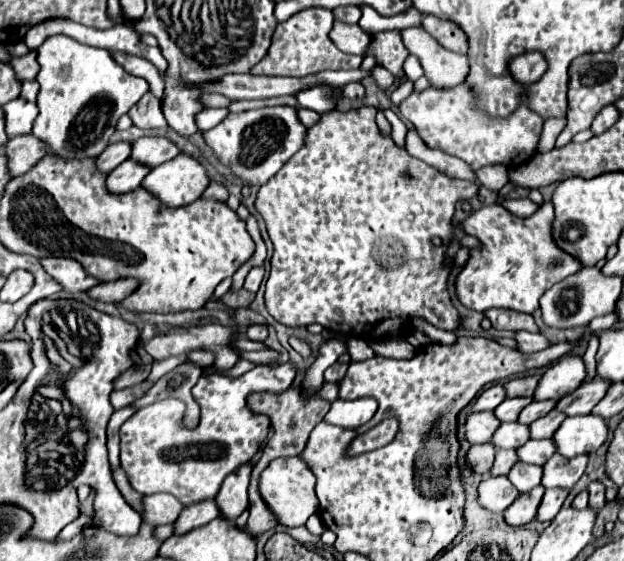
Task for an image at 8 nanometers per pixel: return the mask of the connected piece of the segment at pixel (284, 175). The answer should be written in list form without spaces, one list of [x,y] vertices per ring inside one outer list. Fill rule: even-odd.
[[[361,107],[361,109],[353,109],[353,111],[337,111],[333,109],[331,113],[325,113],[325,119],[321,119],[321,123],[315,123],[313,127],[309,127],[307,131],[307,141],[305,147],[301,151],[297,151],[297,155],[293,155],[293,159],[289,159],[285,163],[285,167],[281,167],[281,171],[277,171],[277,175],[273,175],[273,179],[269,179],[269,183],[261,185],[261,189],[257,191],[257,199],[255,199],[255,209],[257,213],[263,217],[265,225],[267,225],[267,233],[269,239],[273,243],[273,257],[271,257],[271,273],[269,279],[265,283],[265,305],[267,311],[273,315],[275,321],[289,325],[289,327],[297,327],[297,325],[311,325],[311,323],[321,323],[325,329],[333,331],[333,333],[341,333],[341,335],[351,335],[351,337],[361,337],[361,339],[383,339],[389,337],[393,331],[401,331],[407,327],[409,317],[419,315],[425,317],[429,323],[433,323],[439,329],[447,329],[453,331],[459,323],[459,313],[457,309],[451,305],[449,301],[449,293],[445,289],[445,281],[449,275],[449,265],[443,267],[443,255],[445,249],[449,245],[449,235],[451,235],[451,217],[455,211],[455,203],[463,197],[463,199],[471,199],[471,197],[479,197],[479,187],[475,181],[461,181],[461,179],[451,179],[443,173],[439,173],[437,169],[429,167],[427,163],[413,159],[407,151],[399,149],[391,137],[385,137],[379,133],[377,125],[375,125],[375,107]],[[403,173],[409,173],[413,177],[405,179],[401,177]],[[431,237],[441,237],[443,239],[443,247],[433,247],[431,245]]]

